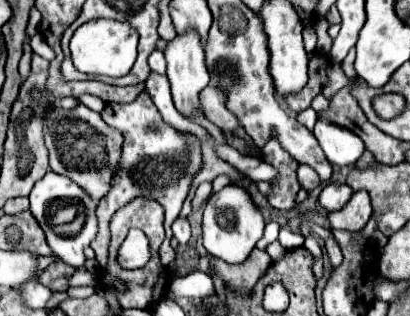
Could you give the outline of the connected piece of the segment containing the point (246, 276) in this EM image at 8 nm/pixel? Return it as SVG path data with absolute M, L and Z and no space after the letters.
M256 248L244 264L232 266L232 264L224 264L220 258L212 258L210 268L212 268L212 274L222 278L228 290L232 290L238 296L248 296L271 263L267 252Z

